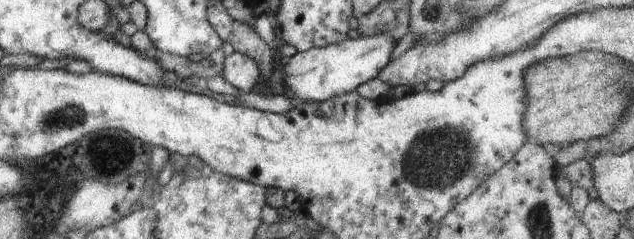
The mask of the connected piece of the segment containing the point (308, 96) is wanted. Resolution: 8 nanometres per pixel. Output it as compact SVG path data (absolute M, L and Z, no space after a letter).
M388 35L361 36L358 39L348 38L342 43L328 45L328 47L309 49L308 51L297 51L295 55L286 58L284 63L274 69L272 77L266 83L270 84L270 90L265 89L265 94L283 94L290 100L323 102L335 95L354 92L357 87L374 79L388 65L392 58L392 50L395 41Z

